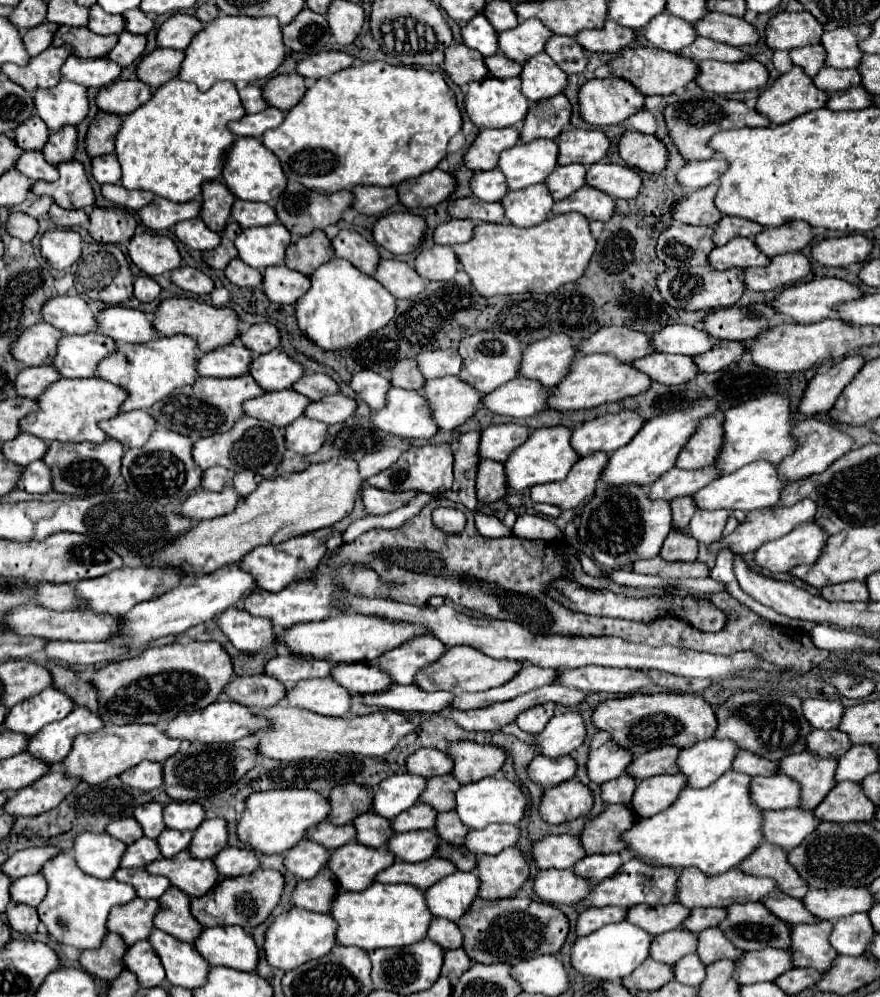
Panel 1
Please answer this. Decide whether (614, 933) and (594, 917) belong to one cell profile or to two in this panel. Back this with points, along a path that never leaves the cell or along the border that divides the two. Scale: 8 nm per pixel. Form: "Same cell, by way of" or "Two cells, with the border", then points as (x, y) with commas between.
Two cells, with the border (578, 937), (588, 936), (589, 934), (592, 934), (593, 932), (599, 930), (599, 928), (605, 927), (607, 924), (622, 922), (626, 919)

